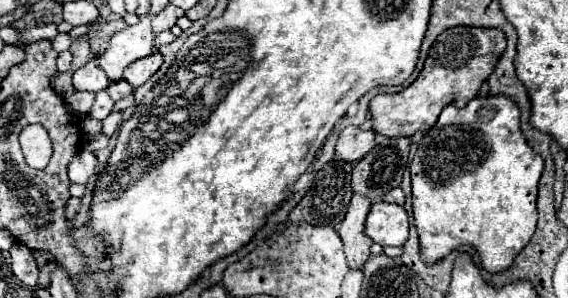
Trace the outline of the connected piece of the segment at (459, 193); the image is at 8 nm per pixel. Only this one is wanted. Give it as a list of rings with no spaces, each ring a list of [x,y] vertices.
[[[475,97],[473,101],[469,101],[463,109],[457,109],[453,103],[447,105],[437,123],[433,125],[431,131],[427,131],[427,135],[423,137],[423,141],[419,143],[417,147],[417,153],[411,161],[411,183],[413,183],[413,213],[415,213],[415,227],[417,227],[417,233],[419,233],[419,245],[421,245],[421,259],[427,263],[427,265],[435,265],[439,259],[445,259],[451,251],[457,251],[457,249],[467,249],[467,247],[473,247],[477,253],[479,253],[479,259],[481,259],[481,265],[483,269],[487,269],[489,273],[499,273],[499,271],[507,271],[515,257],[521,253],[521,249],[529,243],[531,235],[535,233],[535,227],[537,227],[537,183],[539,183],[539,177],[543,173],[543,159],[539,153],[535,153],[525,137],[521,135],[521,129],[519,129],[519,109],[517,105],[507,99],[507,97]]]

